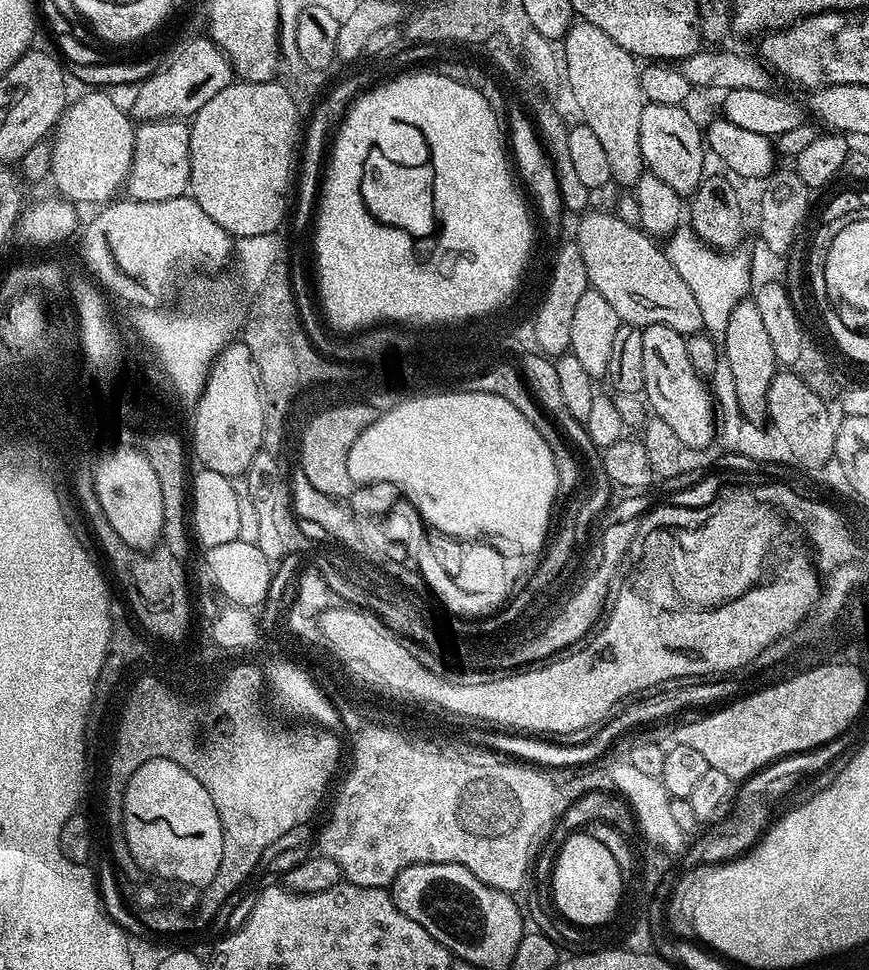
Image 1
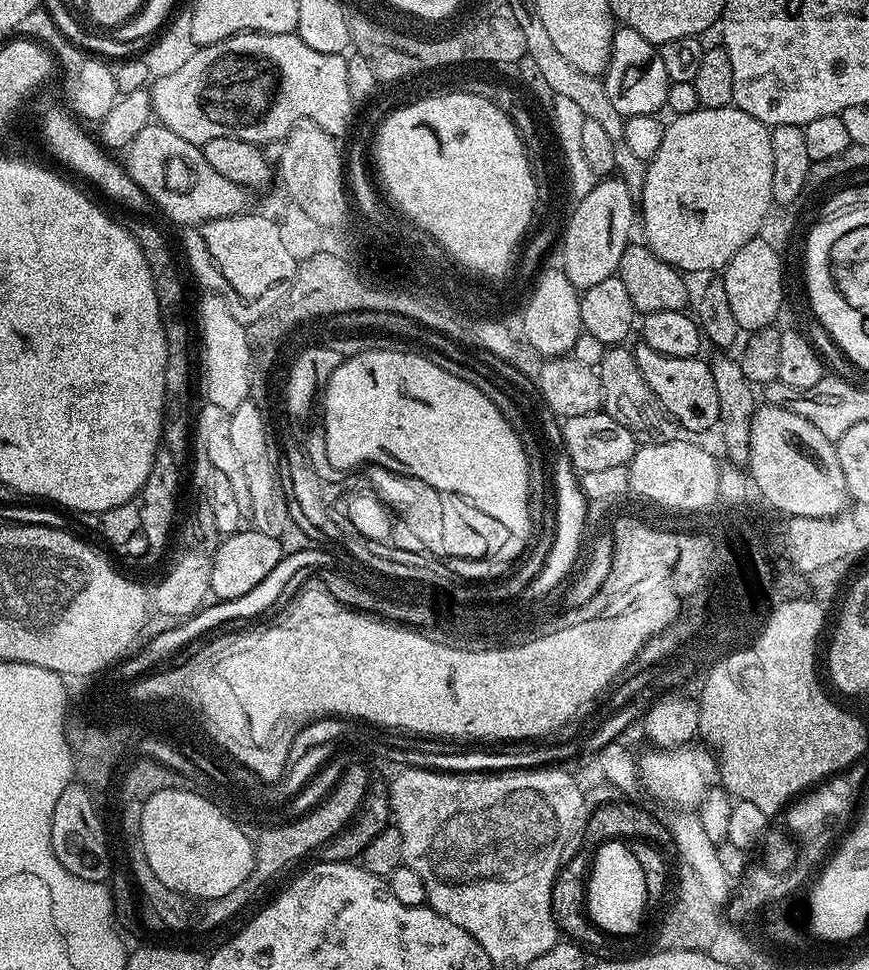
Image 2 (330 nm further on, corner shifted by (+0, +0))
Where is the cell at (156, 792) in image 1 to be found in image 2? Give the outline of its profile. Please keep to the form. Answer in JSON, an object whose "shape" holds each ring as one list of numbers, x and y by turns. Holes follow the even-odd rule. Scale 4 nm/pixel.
{"shape":[[184,786,163,788,158,794,150,794,140,815,139,842,150,870,158,874,158,882,185,897,200,900,230,894,230,890,238,890,242,882,254,876,246,869,252,856,245,851,236,828,220,817,217,807,205,796,187,792]]}

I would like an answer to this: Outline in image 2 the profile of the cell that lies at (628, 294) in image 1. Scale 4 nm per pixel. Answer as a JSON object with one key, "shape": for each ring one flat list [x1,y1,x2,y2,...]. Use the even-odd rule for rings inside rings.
{"shape":[[767,402,761,403,754,415,752,415,752,425,750,426,750,452,752,454,752,467,755,469,756,480,760,483,760,488,767,493,768,499,775,501,780,508,787,508,792,512,803,512,804,515,814,517,816,519,826,519,832,516,839,516,845,511,844,500,849,499,848,487,846,486,846,478,842,478,842,466,838,466,838,454,833,441,826,438,826,434,822,434,822,430,818,430,818,426,814,426,814,422,810,422,806,418,802,418,802,414,794,414,787,406,777,406]]}

